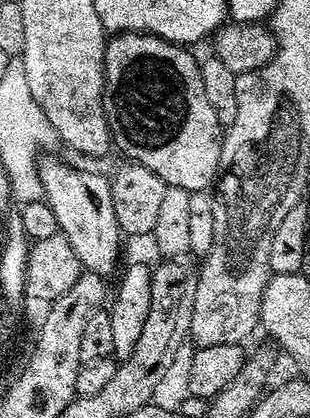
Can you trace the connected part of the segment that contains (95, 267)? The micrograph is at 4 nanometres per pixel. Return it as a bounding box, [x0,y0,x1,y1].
[38,158,122,275]

